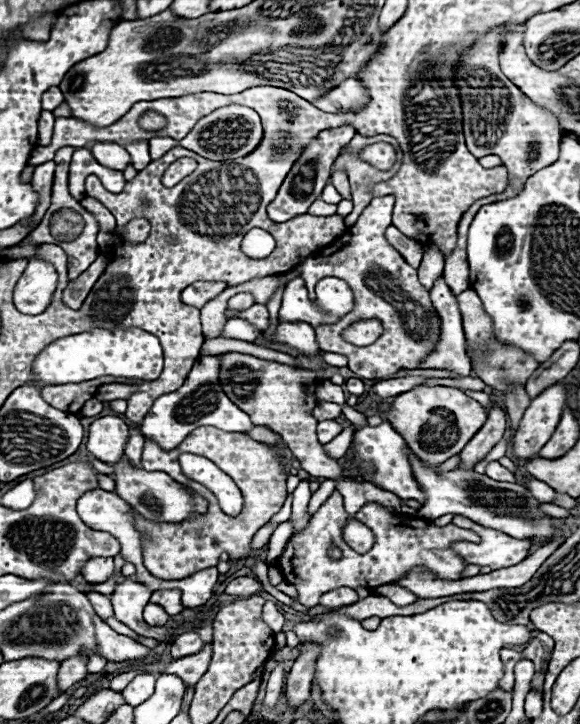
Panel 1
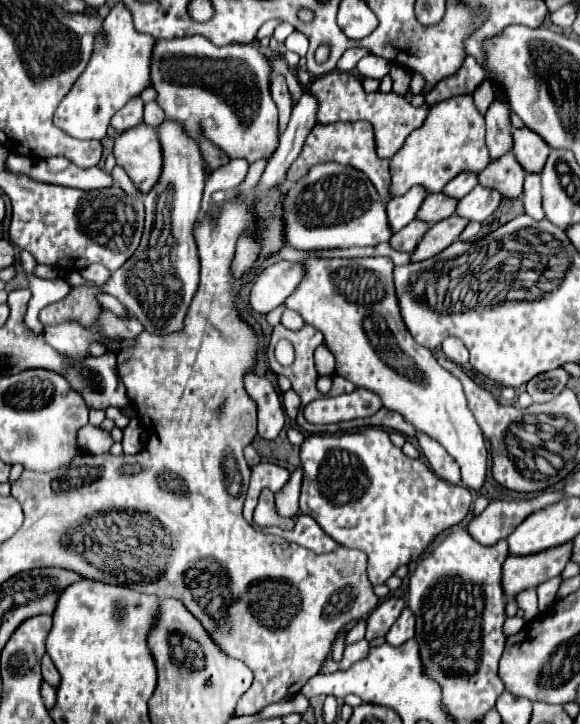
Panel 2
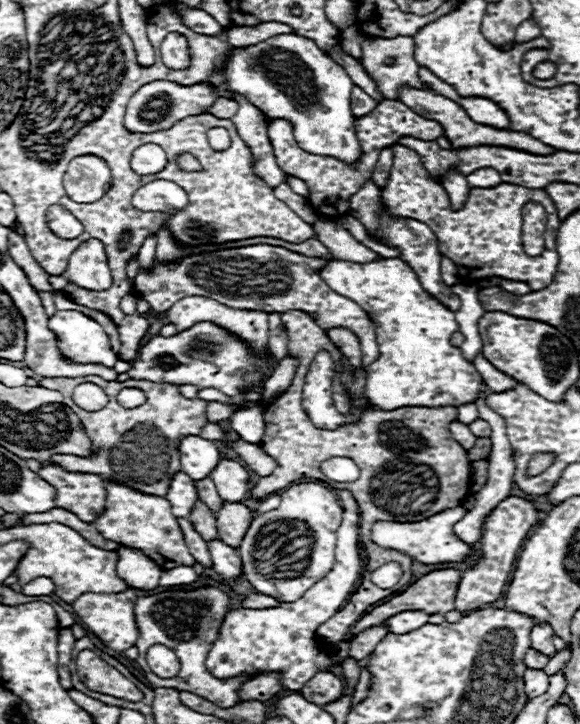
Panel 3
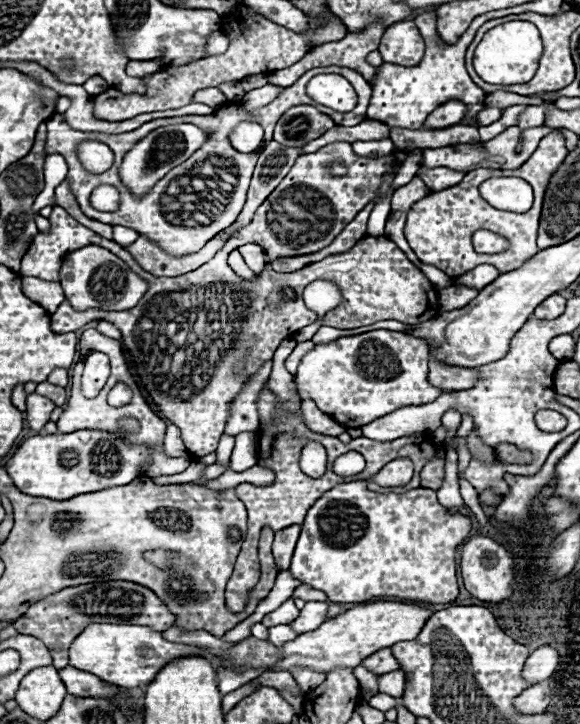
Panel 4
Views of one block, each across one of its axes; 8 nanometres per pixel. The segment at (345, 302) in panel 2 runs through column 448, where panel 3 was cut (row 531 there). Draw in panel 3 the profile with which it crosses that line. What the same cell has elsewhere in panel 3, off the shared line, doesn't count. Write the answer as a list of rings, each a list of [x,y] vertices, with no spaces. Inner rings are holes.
[[[446,508],[422,522],[376,522],[372,528],[372,540],[384,548],[404,552],[422,564],[442,564],[442,562],[464,562],[472,556],[472,546],[462,542],[454,534],[454,524],[462,520],[466,508]]]

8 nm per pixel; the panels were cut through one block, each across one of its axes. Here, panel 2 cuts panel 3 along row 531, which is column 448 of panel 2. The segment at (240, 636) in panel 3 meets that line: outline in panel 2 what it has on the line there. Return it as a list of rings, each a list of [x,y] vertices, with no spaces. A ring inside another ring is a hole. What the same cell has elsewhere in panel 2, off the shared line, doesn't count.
[[[446,338],[442,344],[442,352],[446,354],[446,358],[450,358],[458,366],[464,366],[468,362],[468,350],[458,338]]]

